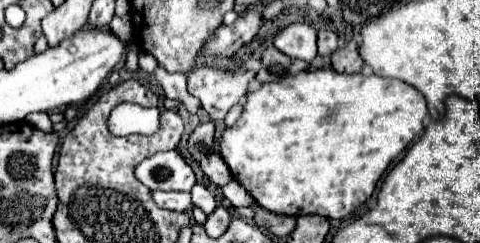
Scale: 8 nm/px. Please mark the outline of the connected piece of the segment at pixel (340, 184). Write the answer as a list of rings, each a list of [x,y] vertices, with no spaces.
[[[307,69],[303,73],[297,73],[293,77],[285,77],[283,81],[277,83],[263,83],[261,89],[255,93],[247,95],[247,103],[243,105],[243,113],[237,119],[237,123],[223,133],[221,141],[221,157],[229,165],[233,177],[251,193],[255,203],[267,211],[281,213],[281,215],[321,215],[327,219],[343,219],[345,215],[353,213],[359,205],[363,205],[371,193],[375,191],[377,181],[389,167],[389,163],[399,157],[405,147],[423,131],[423,119],[427,115],[425,107],[425,97],[411,85],[399,79],[387,79],[387,77],[377,77],[377,75],[347,75],[347,73],[337,73],[335,69]]]

